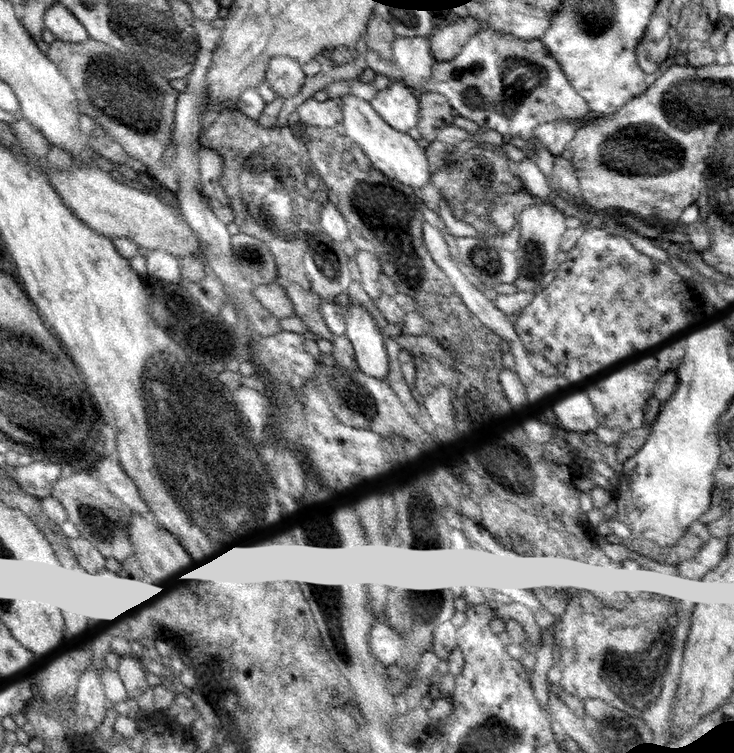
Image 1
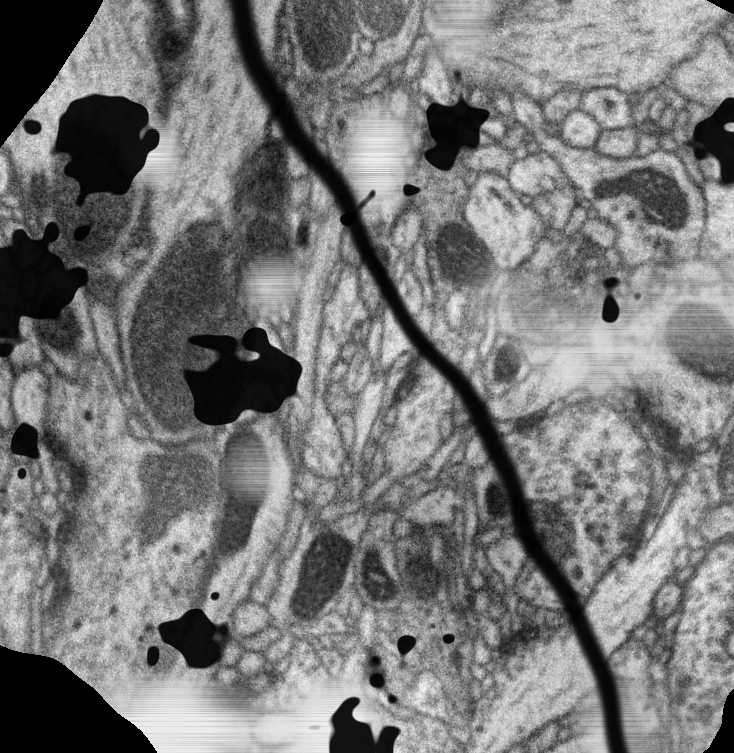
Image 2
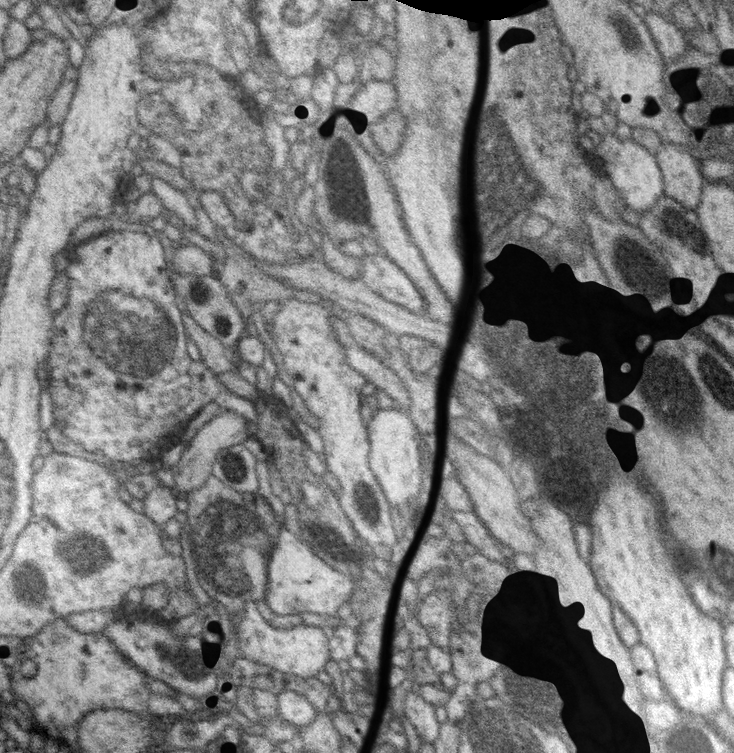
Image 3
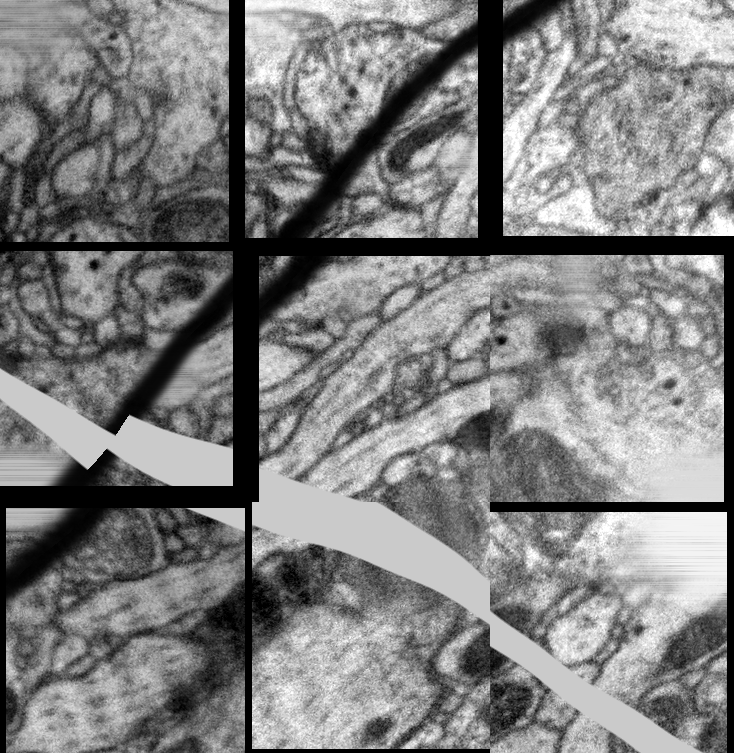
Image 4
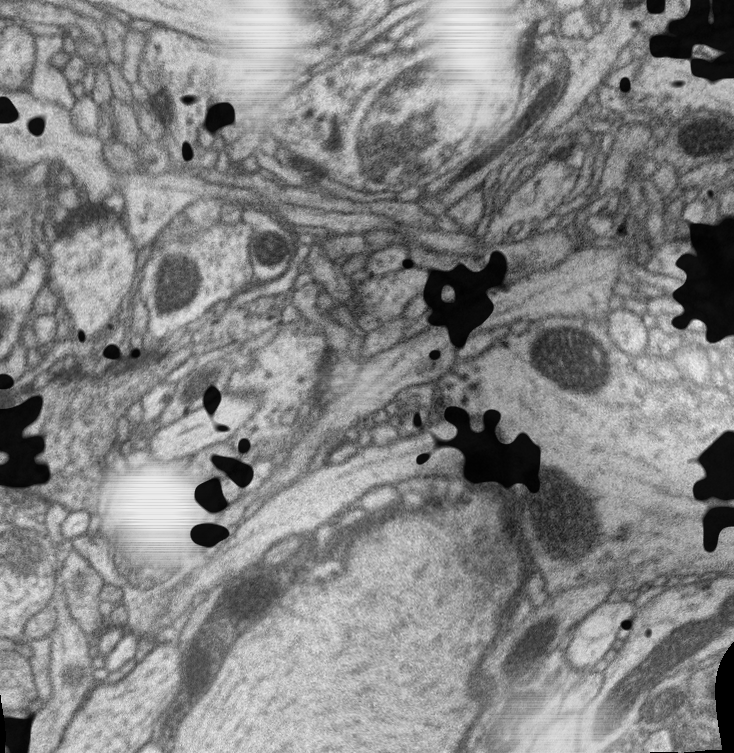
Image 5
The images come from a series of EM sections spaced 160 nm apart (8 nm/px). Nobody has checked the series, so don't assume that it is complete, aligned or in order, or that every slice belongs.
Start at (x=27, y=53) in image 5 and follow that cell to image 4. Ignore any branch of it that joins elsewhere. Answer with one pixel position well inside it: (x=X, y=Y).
(x=1, y=74)

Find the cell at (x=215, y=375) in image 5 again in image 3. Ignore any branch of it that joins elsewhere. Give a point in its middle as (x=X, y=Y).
(x=313, y=357)

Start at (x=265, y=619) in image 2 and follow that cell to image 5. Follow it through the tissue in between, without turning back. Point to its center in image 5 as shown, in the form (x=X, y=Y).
(x=628, y=332)

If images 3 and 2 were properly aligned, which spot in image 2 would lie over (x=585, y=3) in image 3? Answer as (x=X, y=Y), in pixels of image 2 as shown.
(x=6, y=606)

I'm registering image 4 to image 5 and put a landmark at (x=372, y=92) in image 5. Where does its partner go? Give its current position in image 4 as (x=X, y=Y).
(x=390, y=67)

